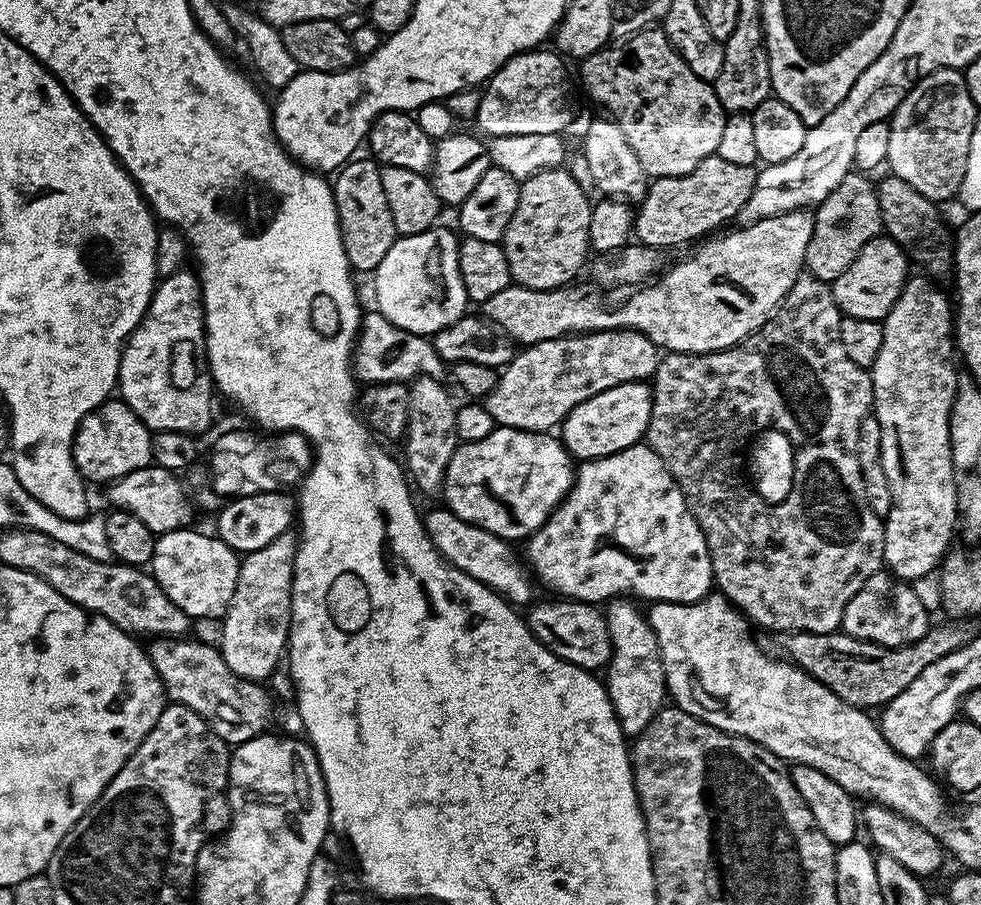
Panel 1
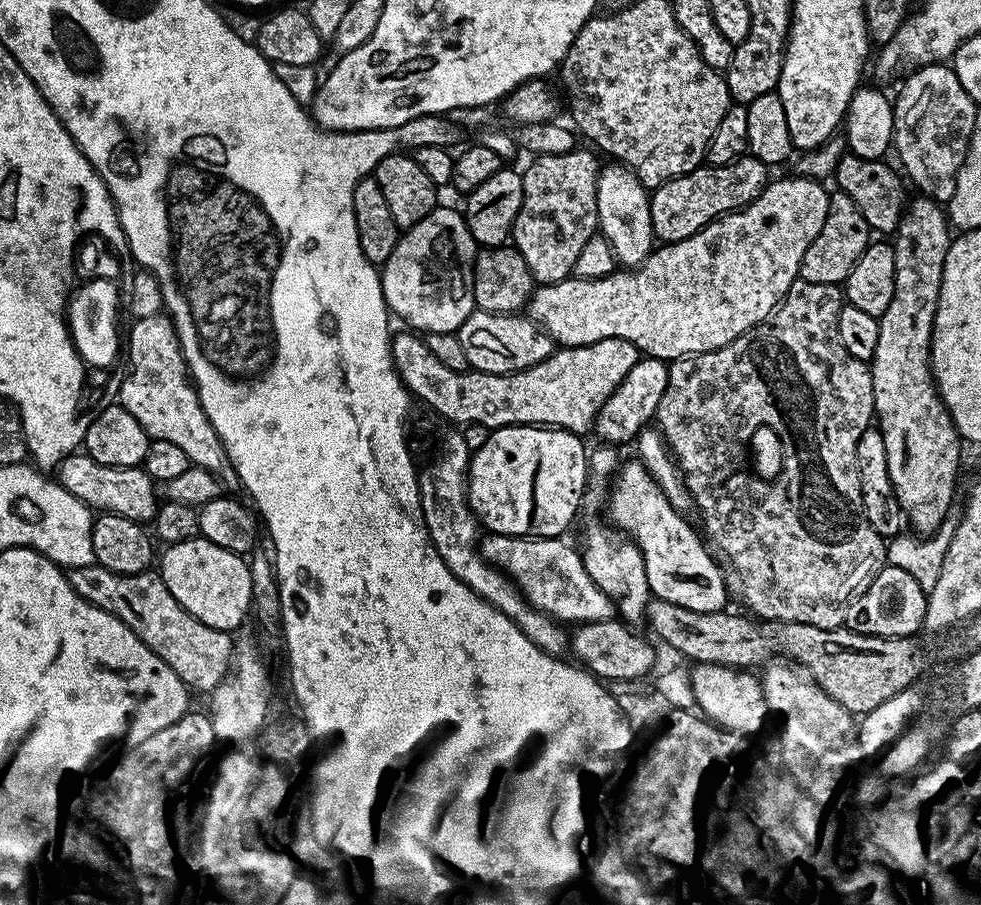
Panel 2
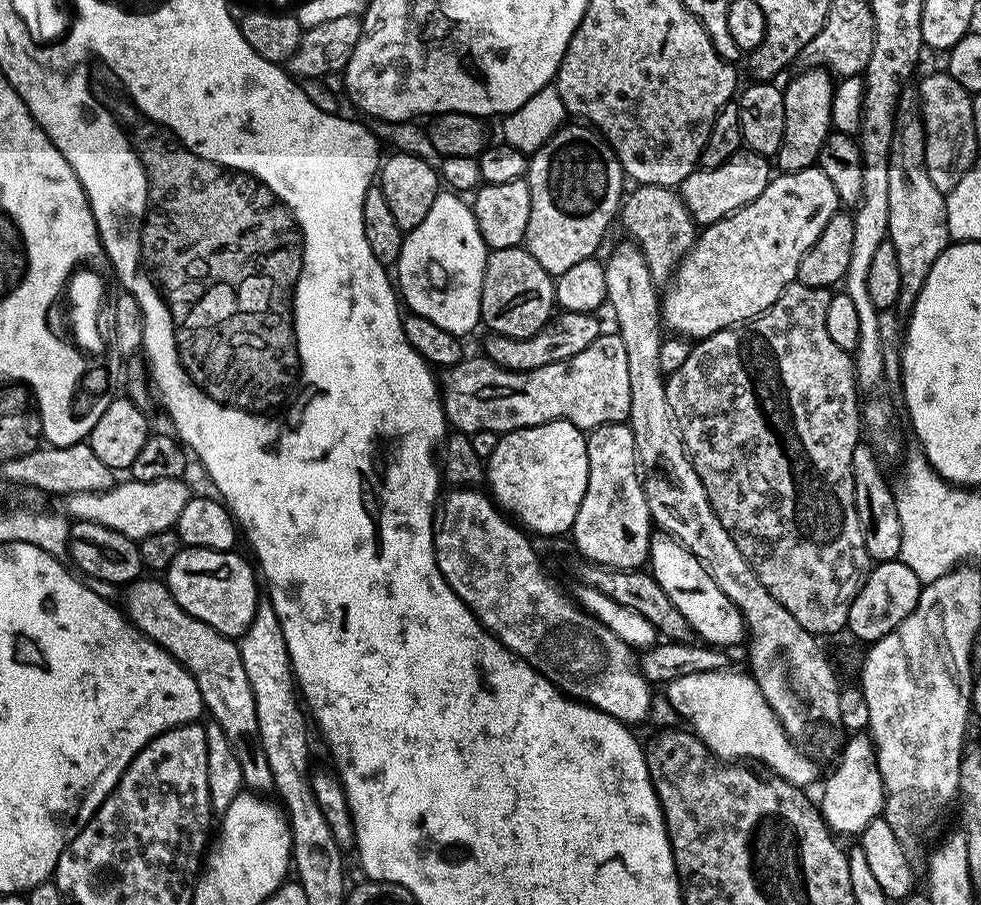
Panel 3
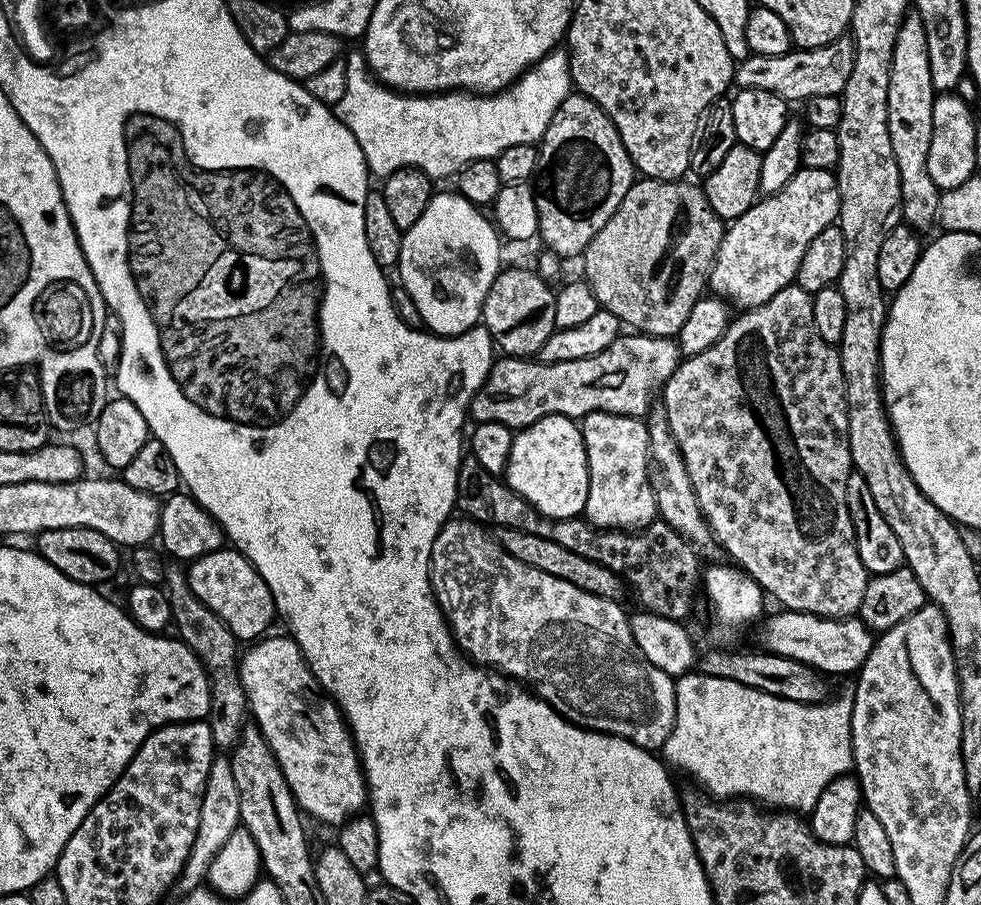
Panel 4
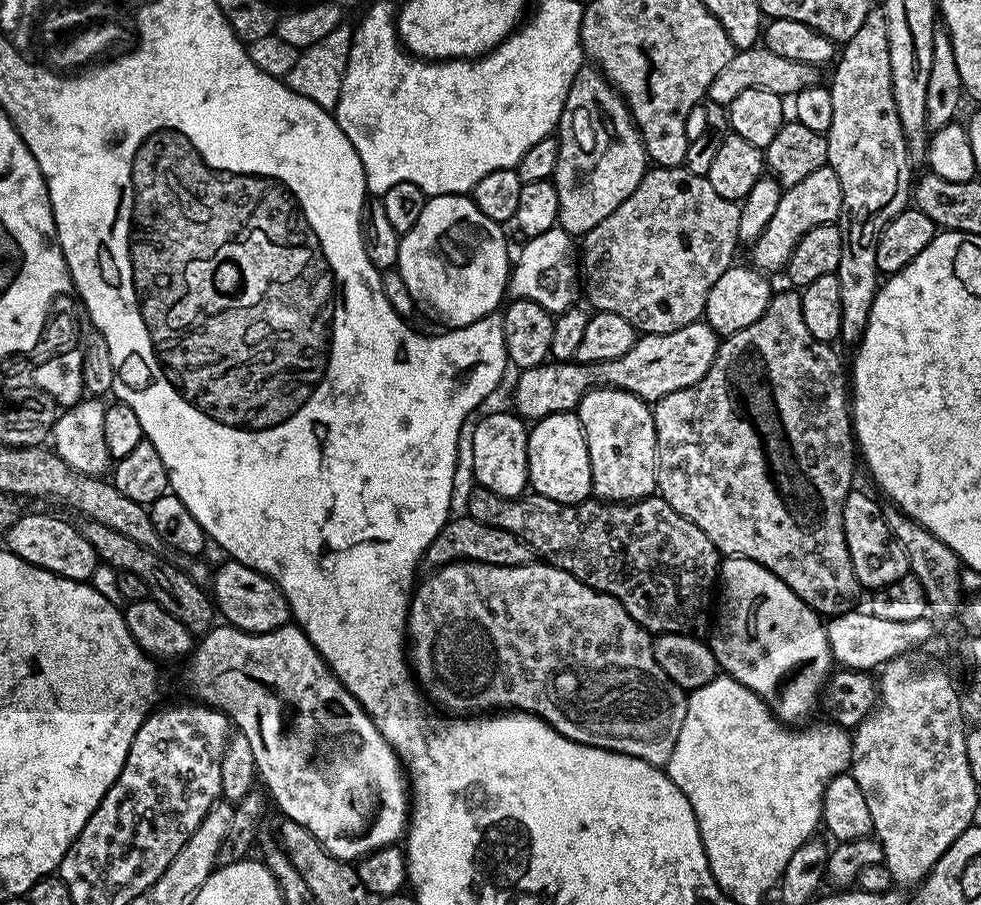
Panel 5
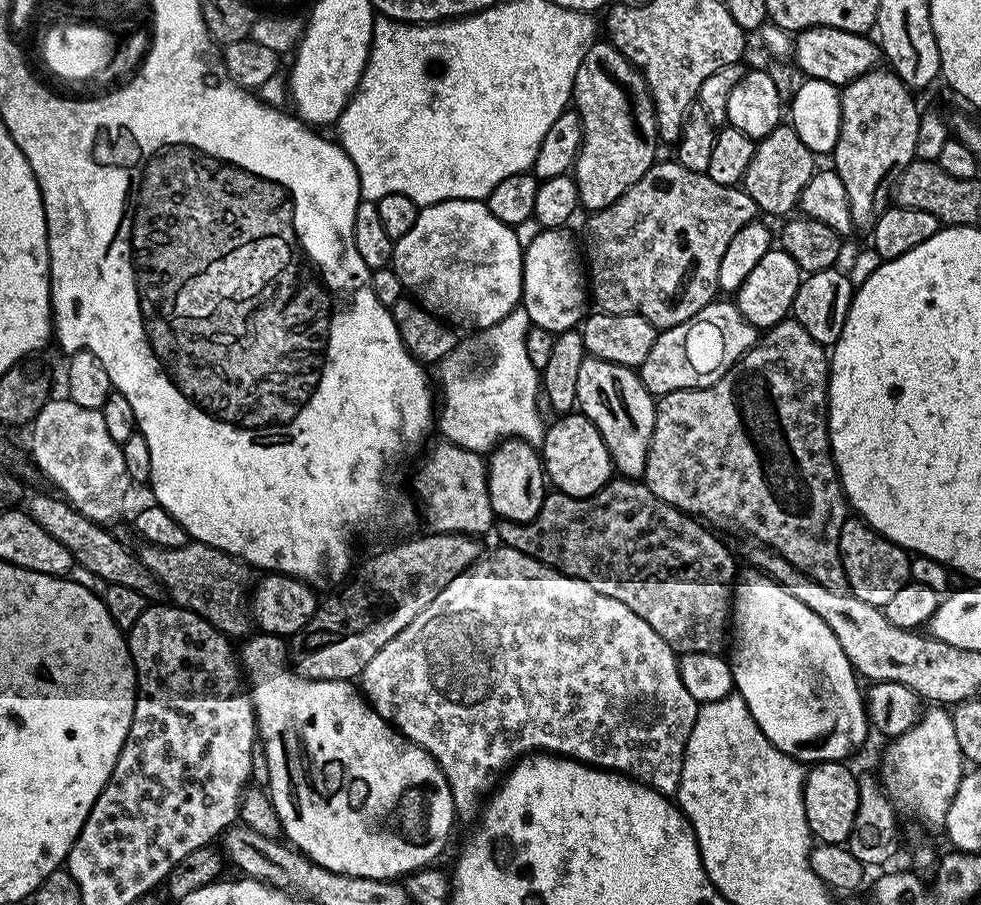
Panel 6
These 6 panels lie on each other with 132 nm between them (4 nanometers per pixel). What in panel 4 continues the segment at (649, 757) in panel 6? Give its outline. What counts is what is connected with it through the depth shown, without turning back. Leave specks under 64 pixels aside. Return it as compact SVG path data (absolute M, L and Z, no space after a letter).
M449 518L440 528L438 538L434 538L430 558L432 593L436 595L436 601L444 619L448 621L448 628L456 640L456 647L473 664L487 666L497 672L503 672L505 676L511 676L514 680L519 680L537 696L541 696L559 716L566 717L571 724L576 724L579 728L589 728L592 732L605 732L634 742L640 748L663 749L676 717L676 680L667 676L662 670L658 670L658 666L654 666L654 662L650 662L650 658L646 658L646 654L638 650L638 642L634 642L629 613L627 611L624 613L617 601L598 598L586 590L578 590L578 586L570 582L562 582L562 578L554 578L554 574L546 574L543 570L534 570L534 566L526 566L526 562L518 562L514 554L506 554L506 550L502 550L495 535L485 525L477 524L476 521L467 518L456 519Z

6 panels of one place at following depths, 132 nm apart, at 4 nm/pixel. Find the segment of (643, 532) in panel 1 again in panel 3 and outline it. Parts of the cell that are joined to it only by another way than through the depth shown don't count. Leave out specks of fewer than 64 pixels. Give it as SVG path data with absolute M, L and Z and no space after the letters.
M667 534L653 535L648 558L652 577L656 579L658 586L662 586L670 602L674 602L678 610L682 610L682 618L690 622L693 633L703 643L709 646L745 643L746 629L738 606L734 606L734 602L730 602L730 598L726 598L722 590L718 590L718 582L710 578L702 562L686 545Z

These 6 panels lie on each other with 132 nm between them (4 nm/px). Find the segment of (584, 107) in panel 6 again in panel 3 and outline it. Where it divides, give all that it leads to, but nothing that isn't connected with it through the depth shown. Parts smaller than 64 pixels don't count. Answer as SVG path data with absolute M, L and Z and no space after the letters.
M583 122L565 123L537 152L531 153L526 179L530 186L530 222L526 222L523 247L538 261L538 266L555 278L566 274L570 266L593 259L626 195L624 167L603 136Z

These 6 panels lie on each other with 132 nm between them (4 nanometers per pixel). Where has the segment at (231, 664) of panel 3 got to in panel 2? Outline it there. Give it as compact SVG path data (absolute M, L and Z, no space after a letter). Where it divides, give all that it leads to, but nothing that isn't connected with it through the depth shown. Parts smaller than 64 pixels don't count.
M95 563L85 568L71 569L67 577L70 586L81 598L118 617L150 651L158 654L158 658L162 658L162 662L170 666L170 670L174 670L174 674L178 674L178 678L183 684L187 684L189 689L196 691L197 688L203 694L208 694L222 682L231 664L233 637L227 632L206 626L200 619L194 618L194 614L187 612L174 598L174 594L166 590L164 581L159 575L146 571L139 572L137 576L123 576Z

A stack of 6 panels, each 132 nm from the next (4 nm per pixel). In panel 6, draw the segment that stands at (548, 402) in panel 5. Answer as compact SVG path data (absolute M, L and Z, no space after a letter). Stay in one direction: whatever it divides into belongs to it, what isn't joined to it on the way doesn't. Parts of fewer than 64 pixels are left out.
M720 298L707 304L702 310L698 310L698 314L694 314L694 318L686 318L686 322L682 322L678 326L663 329L657 335L654 346L650 346L650 354L646 354L646 362L640 364L638 375L646 386L646 390L656 398L687 388L703 389L718 382L718 378L722 378L722 374L730 371L740 361L740 357L756 345L757 339L758 329L750 322L746 322L746 318L742 318L735 303L731 299Z

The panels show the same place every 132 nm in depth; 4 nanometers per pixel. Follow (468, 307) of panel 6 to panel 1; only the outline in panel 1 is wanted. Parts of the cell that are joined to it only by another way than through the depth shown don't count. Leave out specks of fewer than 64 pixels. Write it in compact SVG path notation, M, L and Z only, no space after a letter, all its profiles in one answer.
M433 226L422 234L401 236L376 268L375 307L394 326L431 337L465 315L470 301L460 277L460 245L455 231Z

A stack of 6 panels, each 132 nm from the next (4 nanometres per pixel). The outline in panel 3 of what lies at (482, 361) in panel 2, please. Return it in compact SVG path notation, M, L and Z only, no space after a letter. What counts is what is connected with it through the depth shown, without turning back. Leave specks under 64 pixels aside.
M561 311L553 315L538 334L530 338L506 338L495 334L489 335L488 341L482 349L483 355L489 360L493 360L498 366L509 368L515 372L525 372L526 370L538 370L538 366L550 366L554 362L562 362L574 354L582 354L590 342L594 342L602 335L600 328L601 317L594 312L566 312Z

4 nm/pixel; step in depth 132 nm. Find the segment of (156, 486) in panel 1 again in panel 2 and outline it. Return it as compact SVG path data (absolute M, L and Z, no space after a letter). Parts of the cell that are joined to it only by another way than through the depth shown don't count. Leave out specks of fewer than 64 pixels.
M87 454L65 456L58 464L58 483L74 498L100 514L121 516L127 520L143 521L148 512L148 484L150 477L143 467L111 468Z

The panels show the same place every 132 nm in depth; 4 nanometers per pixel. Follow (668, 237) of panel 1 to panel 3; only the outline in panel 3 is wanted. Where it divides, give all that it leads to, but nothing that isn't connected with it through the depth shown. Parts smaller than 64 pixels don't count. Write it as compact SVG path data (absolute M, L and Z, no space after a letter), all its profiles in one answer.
M741 150L717 168L697 167L696 171L681 182L678 191L697 225L707 226L754 202L754 198L758 198L758 194L766 190L773 175L774 168L769 157L760 156L751 150Z

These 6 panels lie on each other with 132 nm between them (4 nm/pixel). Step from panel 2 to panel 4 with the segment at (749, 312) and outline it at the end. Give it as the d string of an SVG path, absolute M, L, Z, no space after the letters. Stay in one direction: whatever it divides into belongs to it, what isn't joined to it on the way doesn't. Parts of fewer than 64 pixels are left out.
M801 167L782 190L757 199L746 214L725 227L716 260L708 273L708 288L729 305L737 304L740 310L770 302L778 290L795 281L806 246L822 230L837 223L839 214L840 191L835 175L827 168Z

